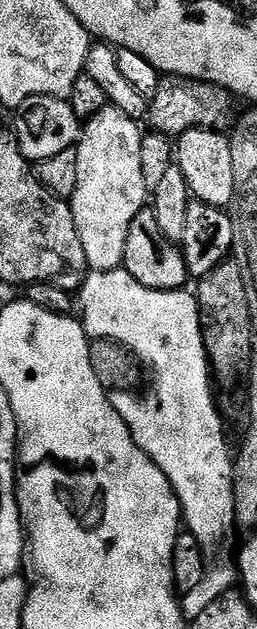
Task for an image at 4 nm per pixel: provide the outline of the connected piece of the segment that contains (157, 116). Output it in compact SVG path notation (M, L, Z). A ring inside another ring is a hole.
M165 75L161 86L151 98L147 125L154 133L163 133L176 139L189 129L214 129L216 133L228 134L237 123L239 109L233 106L234 94L221 85L210 81L190 81L183 77Z

